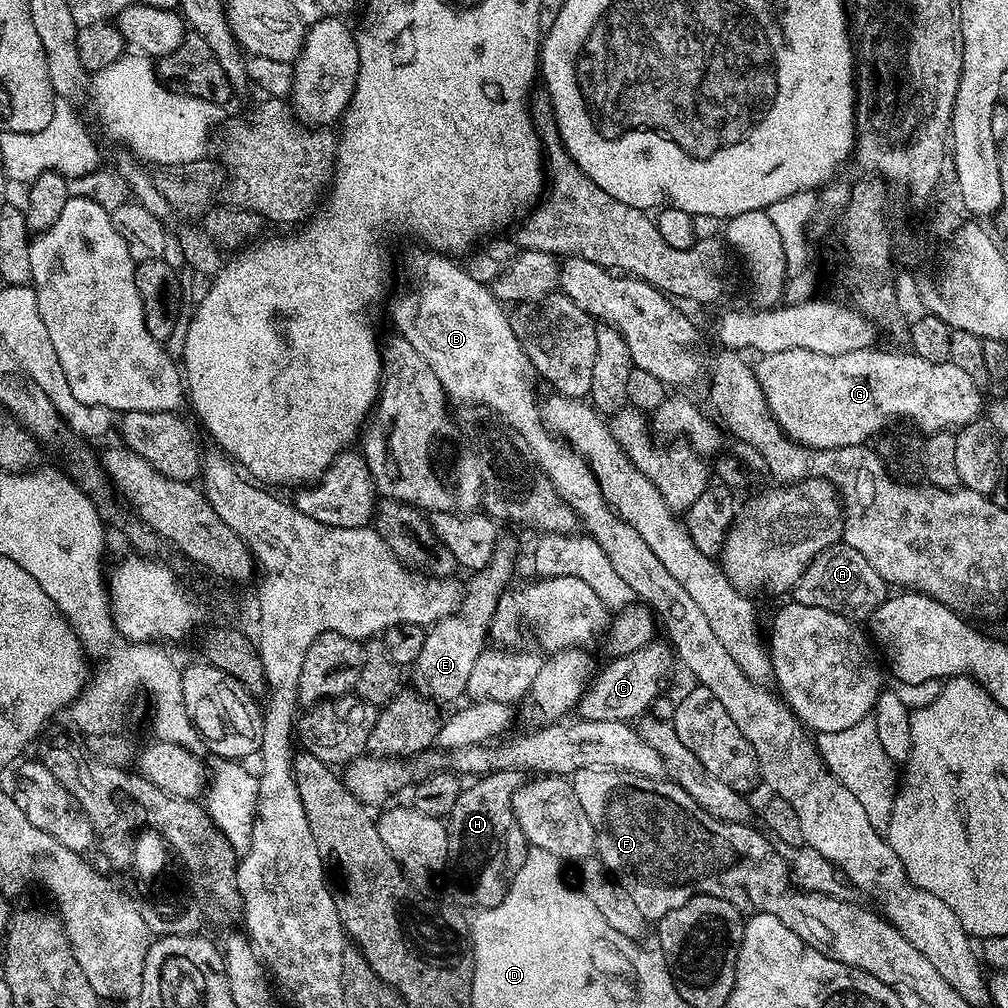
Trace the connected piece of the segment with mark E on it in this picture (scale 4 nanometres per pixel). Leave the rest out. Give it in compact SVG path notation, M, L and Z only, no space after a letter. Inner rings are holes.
M504 546L497 547L488 565L473 576L476 577L463 589L460 607L452 615L427 629L426 642L422 645L418 658L410 666L411 687L429 700L456 700L467 693L470 670L474 670L478 654L486 647L484 639L488 636L488 627L496 620L496 604L510 584L508 579L512 576L511 550Z

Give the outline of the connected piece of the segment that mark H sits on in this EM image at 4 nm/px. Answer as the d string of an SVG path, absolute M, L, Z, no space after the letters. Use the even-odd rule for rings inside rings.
M514 768L489 772L471 783L461 791L454 810L446 817L448 863L460 895L459 903L469 904L472 910L483 910L502 902L513 878L522 870L522 862L526 862L530 845L512 813L512 796L520 789L521 773Z

